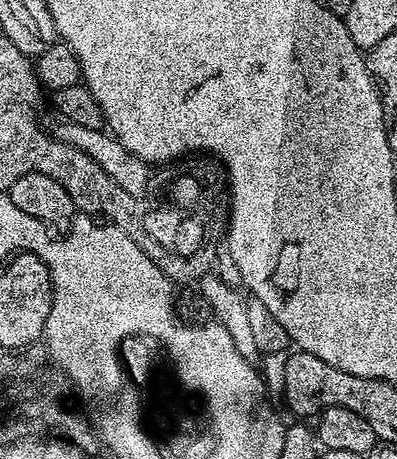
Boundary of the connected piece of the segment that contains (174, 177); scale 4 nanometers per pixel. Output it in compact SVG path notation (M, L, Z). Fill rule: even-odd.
M118 140L121 148L133 156L135 160L139 160L145 166L147 178L145 178L145 190L143 194L131 194L129 190L124 190L121 184L116 183L115 178L106 177L109 180L113 192L127 204L127 212L125 216L115 214L110 217L109 222L117 228L123 230L127 237L133 242L155 264L162 270L165 276L172 275L172 268L179 268L187 276L200 276L211 270L215 265L215 258L207 252L217 253L220 246L222 249L224 238L227 234L229 211L237 201L237 192L232 192L233 183L230 182L231 169L229 169L229 160L224 160L221 152L212 152L212 150L198 150L197 144L193 144L193 148L189 148L186 152L177 152L177 156L171 158L158 158L157 160L148 160L142 158L141 152L133 152L133 148L129 148L129 144L125 144L125 140ZM204 262L202 268L198 268L197 264Z

